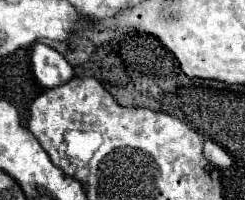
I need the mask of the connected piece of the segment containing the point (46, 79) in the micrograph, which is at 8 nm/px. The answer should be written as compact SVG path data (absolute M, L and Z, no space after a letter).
M35 43L31 53L31 65L37 81L43 87L57 87L73 77L73 69L65 61L65 57L43 43Z

